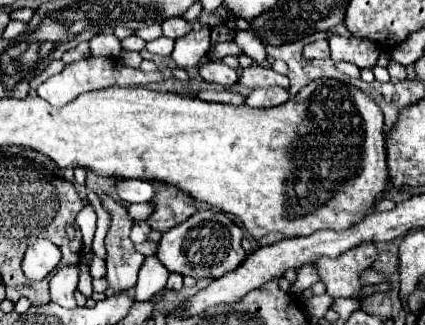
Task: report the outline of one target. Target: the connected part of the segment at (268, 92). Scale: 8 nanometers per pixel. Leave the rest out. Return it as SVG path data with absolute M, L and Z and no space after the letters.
M257 88L247 96L245 104L251 108L271 108L285 104L287 100L289 100L289 92L285 88Z

